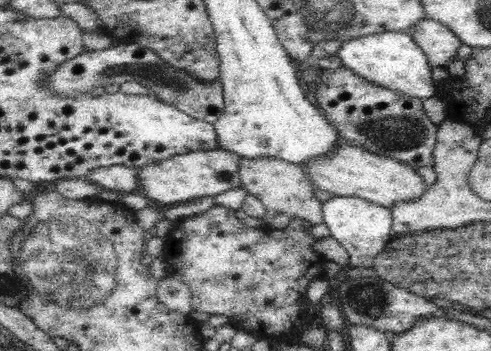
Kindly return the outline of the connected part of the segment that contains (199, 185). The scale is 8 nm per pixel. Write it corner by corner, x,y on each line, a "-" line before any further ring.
222,149
199,150
159,161
157,165
145,165
137,170
139,194
147,197
154,205
181,203
205,196
219,195
241,187
239,174
241,156
225,152

